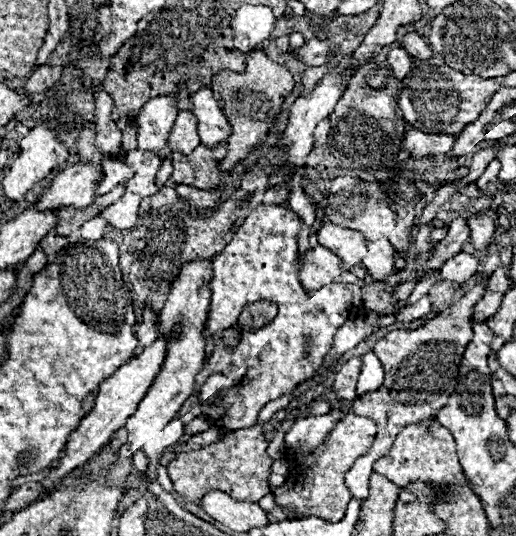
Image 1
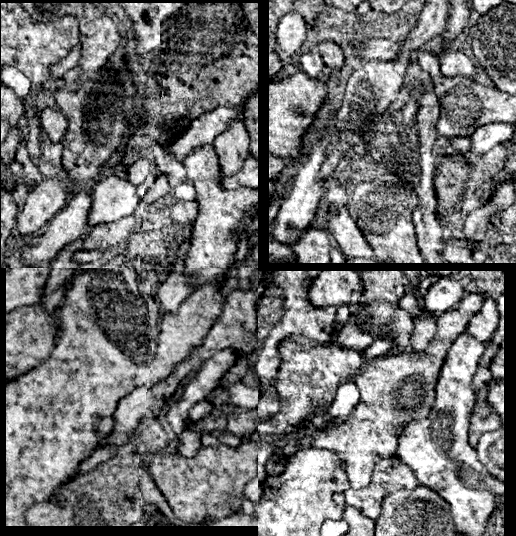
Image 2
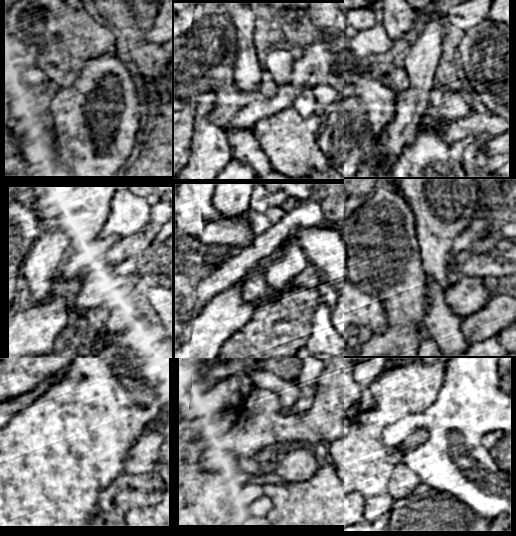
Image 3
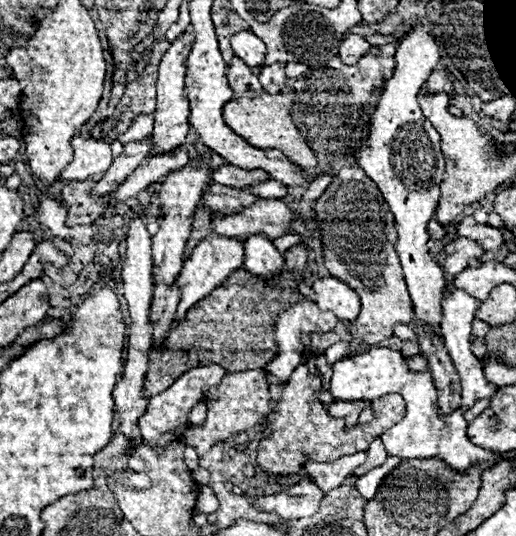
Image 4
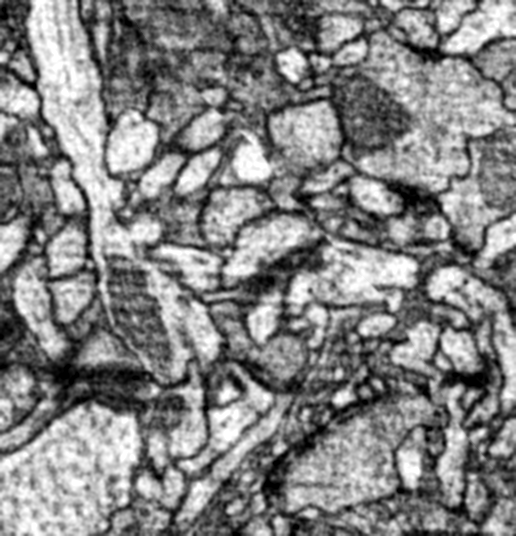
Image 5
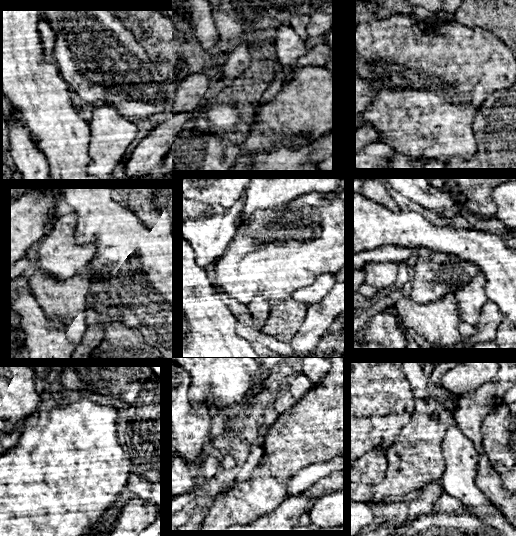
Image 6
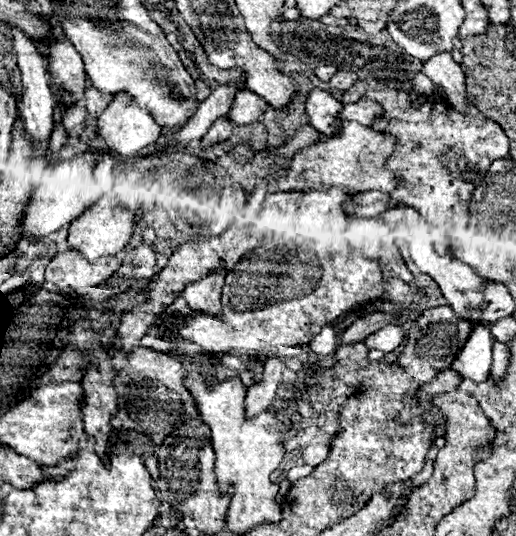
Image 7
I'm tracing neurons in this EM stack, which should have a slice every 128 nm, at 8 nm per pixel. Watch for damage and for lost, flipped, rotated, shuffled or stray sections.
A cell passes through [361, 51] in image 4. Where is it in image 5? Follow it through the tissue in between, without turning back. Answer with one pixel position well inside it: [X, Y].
[353, 54]

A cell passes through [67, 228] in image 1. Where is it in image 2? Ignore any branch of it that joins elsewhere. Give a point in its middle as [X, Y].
[105, 236]

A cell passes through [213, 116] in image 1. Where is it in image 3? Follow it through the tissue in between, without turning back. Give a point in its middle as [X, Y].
[233, 191]

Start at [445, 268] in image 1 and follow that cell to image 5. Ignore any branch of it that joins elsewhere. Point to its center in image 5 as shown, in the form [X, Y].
[506, 236]

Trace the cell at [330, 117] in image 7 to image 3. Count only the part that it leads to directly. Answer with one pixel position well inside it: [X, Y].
[280, 64]

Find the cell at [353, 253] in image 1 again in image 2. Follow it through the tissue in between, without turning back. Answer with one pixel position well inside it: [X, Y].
[350, 240]

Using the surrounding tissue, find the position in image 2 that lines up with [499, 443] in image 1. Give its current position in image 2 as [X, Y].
[474, 472]

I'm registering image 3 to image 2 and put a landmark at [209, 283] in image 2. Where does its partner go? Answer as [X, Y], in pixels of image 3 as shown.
[211, 315]

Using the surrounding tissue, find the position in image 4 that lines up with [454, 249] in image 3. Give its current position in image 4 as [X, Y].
[423, 219]

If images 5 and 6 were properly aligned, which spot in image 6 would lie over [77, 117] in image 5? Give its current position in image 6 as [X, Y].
[45, 123]

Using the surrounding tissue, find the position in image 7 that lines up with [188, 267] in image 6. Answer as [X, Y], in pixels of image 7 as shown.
[186, 301]

